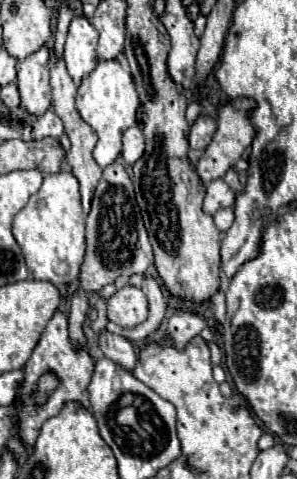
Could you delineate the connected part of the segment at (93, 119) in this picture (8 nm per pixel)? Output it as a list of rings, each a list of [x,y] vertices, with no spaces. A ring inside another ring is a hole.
[[[99,61],[95,71],[81,81],[77,91],[77,111],[83,121],[87,121],[99,135],[93,157],[101,169],[115,163],[115,159],[121,155],[121,137],[125,129],[137,123],[137,107],[139,97],[133,85],[133,77],[121,67],[119,61]]]

